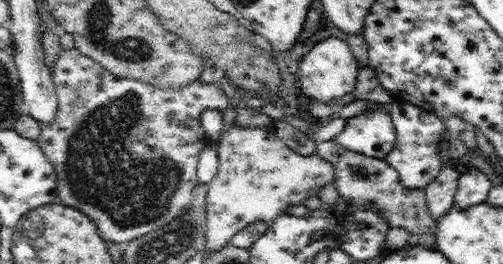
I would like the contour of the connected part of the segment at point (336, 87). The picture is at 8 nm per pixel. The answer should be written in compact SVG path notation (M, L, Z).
M336 35L316 43L298 65L297 80L302 92L310 99L322 103L334 102L352 92L356 85L358 61L352 55L348 43Z

